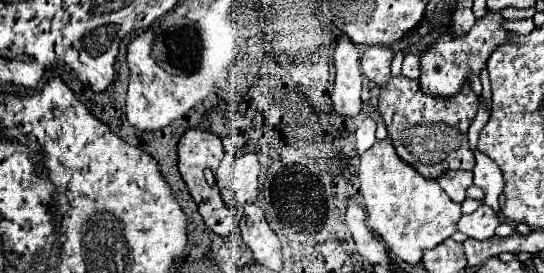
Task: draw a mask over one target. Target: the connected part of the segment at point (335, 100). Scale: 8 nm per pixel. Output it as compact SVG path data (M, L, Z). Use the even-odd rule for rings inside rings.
M340 33L338 43L334 47L334 91L330 95L332 107L342 117L356 117L362 111L362 71L360 71L360 49L346 41Z

